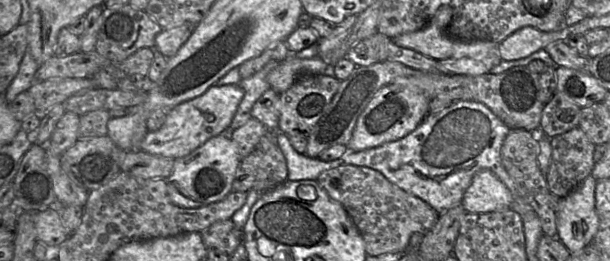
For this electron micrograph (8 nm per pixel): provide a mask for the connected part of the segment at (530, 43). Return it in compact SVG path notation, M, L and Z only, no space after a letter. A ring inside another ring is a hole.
M523 27L499 43L499 55L504 61L522 59L544 49L555 40L566 41L567 34L567 27L554 32L540 31L534 27Z

